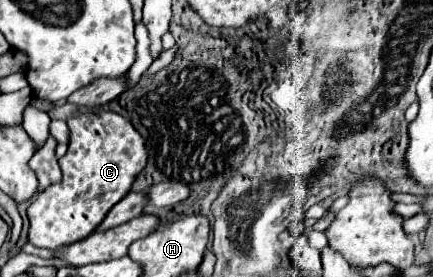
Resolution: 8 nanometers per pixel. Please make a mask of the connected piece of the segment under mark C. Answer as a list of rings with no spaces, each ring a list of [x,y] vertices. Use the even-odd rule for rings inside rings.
[[[99,112],[99,114],[73,114],[67,120],[71,138],[69,138],[69,150],[63,158],[59,158],[59,166],[63,172],[61,182],[47,186],[43,192],[39,192],[29,208],[29,242],[39,248],[59,248],[63,244],[73,244],[83,238],[87,238],[107,216],[107,212],[131,190],[131,184],[135,176],[145,168],[147,152],[145,152],[145,142],[139,136],[139,132],[125,120],[123,116],[115,112]]]

